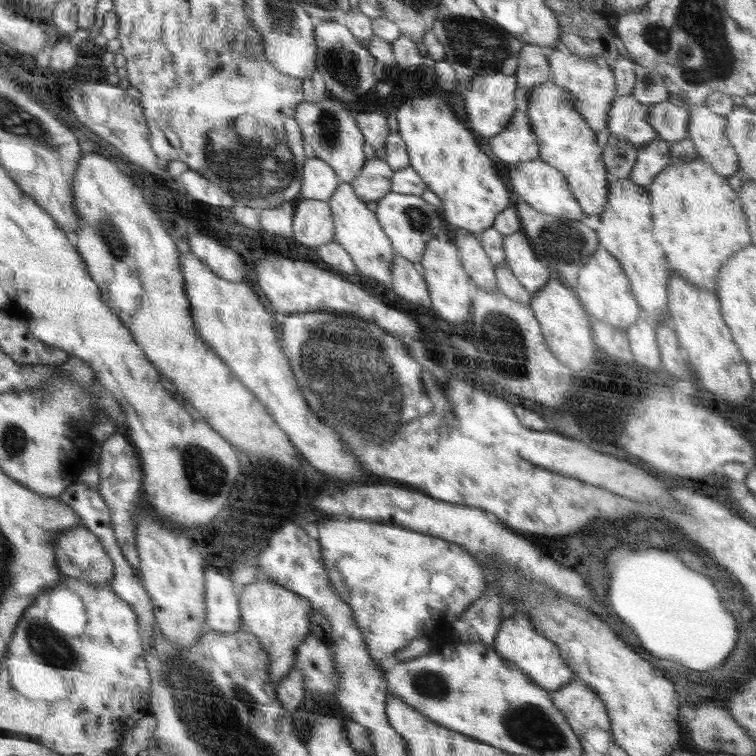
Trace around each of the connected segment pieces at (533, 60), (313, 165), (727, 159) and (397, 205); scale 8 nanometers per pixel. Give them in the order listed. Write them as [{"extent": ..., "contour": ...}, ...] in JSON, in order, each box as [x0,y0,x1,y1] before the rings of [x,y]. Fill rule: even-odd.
[{"extent":[514,44,551,106],"contour":[[[523,44],[520,50],[518,70],[514,77],[517,79],[516,102],[523,106],[530,96],[530,92],[551,82],[550,63],[540,46]]]},{"extent":[299,156,340,202],"contour":[[[309,156],[302,166],[299,198],[328,202],[340,180],[334,169],[323,160]]]},{"extent":[688,105,739,179],"contour":[[[705,105],[690,106],[688,115],[688,136],[695,144],[697,156],[727,179],[738,170],[739,158],[726,136],[726,117],[714,114]]]},{"extent":[375,191,442,262],"contour":[[[390,191],[380,198],[375,212],[383,231],[391,240],[392,249],[396,255],[403,256],[410,262],[420,262],[424,248],[428,242],[438,238],[442,232],[442,218],[437,209],[428,204],[421,196]]]}]

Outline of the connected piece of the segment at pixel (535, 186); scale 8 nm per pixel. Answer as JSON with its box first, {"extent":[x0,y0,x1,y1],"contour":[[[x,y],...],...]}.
{"extent":[509,158,585,221],"contour":[[[536,158],[509,166],[509,174],[512,190],[518,194],[519,200],[529,204],[537,211],[547,215],[554,215],[555,217],[564,217],[579,221],[585,218],[582,210],[580,210],[578,200],[574,198],[564,178],[564,174],[557,168],[546,164],[542,159]]]}

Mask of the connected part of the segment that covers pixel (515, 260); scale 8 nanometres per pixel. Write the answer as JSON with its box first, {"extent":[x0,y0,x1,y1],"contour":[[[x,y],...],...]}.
{"extent":[502,230,552,292],"contour":[[[522,230],[504,235],[502,247],[506,255],[505,264],[528,292],[539,292],[552,278],[550,266],[535,255],[531,242]]]}

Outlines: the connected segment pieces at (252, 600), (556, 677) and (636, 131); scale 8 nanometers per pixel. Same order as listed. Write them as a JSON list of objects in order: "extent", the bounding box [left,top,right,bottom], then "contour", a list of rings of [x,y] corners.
[{"extent":[239,577,313,685],"contour":[[[266,577],[249,583],[239,589],[239,610],[242,617],[240,629],[250,631],[258,637],[260,645],[268,652],[270,668],[268,682],[275,685],[294,667],[298,646],[304,642],[304,636],[310,631],[309,620],[313,614],[310,600],[290,589],[274,583]]]},{"extent":[492,611,574,692],"contour":[[[516,611],[513,616],[506,617],[501,621],[500,630],[498,630],[498,636],[496,636],[496,642],[492,648],[500,656],[516,663],[516,666],[537,685],[551,692],[560,690],[564,685],[574,680],[574,673],[566,664],[556,643],[548,637],[540,635],[534,628],[534,623],[530,621],[530,615],[524,611]]]},{"extent":[608,95,659,149],"contour":[[[632,95],[616,96],[608,112],[608,130],[637,149],[659,138],[650,126],[650,105],[637,102]]]}]

